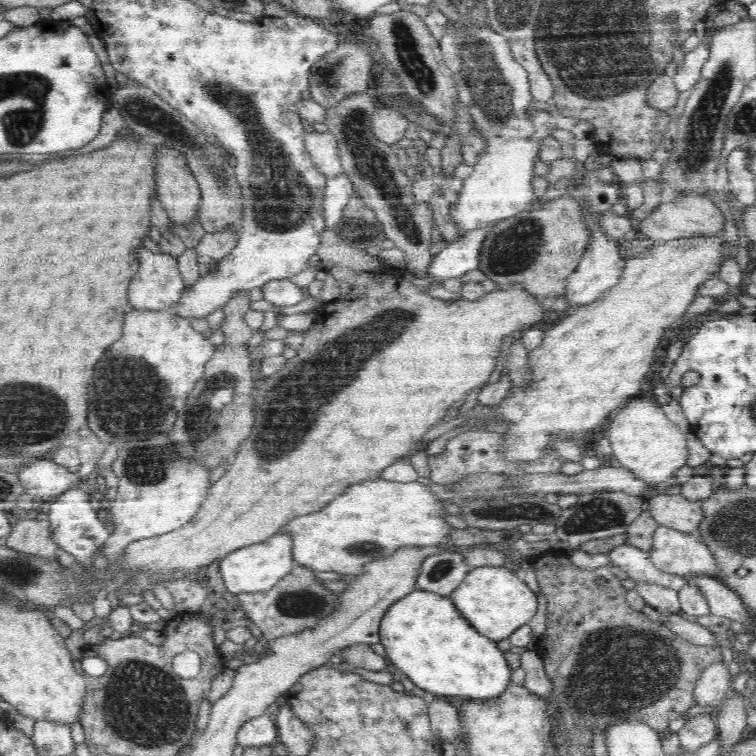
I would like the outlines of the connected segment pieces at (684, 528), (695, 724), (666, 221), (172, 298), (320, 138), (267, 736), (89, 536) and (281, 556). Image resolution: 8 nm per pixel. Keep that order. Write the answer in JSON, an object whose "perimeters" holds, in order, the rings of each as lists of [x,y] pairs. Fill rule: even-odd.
{"perimeters":[[[[657,490],[645,500],[646,509],[659,526],[668,526],[686,534],[694,534],[697,536],[696,539],[702,541],[698,534],[704,516],[701,501],[692,502],[681,494],[667,495]]],[[[696,715],[677,732],[684,752],[694,755],[704,744],[719,736],[716,719],[710,715]]],[[[699,191],[664,200],[650,216],[638,222],[639,236],[650,238],[657,243],[688,239],[692,236],[714,236],[714,234],[722,232],[724,228],[722,210],[714,205],[714,201],[710,201],[709,196],[702,195]]],[[[145,247],[138,252],[138,272],[130,281],[128,288],[128,304],[136,311],[162,311],[180,301],[184,288],[182,275],[177,265],[177,259],[162,253],[152,253]]],[[[307,129],[304,144],[316,169],[326,176],[327,180],[343,174],[337,140],[333,134],[330,134],[330,131],[320,133]]],[[[266,712],[263,716],[245,723],[242,729],[237,732],[237,743],[244,749],[274,744],[278,740],[275,719],[272,714]]],[[[78,482],[70,490],[56,497],[47,504],[46,511],[49,514],[49,529],[52,539],[58,545],[59,551],[68,552],[76,558],[77,564],[83,564],[85,568],[92,568],[94,553],[100,549],[109,537],[110,532],[104,527],[104,523],[98,519],[96,510],[91,508],[88,488],[92,488],[92,482]]],[[[280,532],[258,544],[238,548],[220,559],[219,569],[227,591],[234,595],[270,590],[295,567],[292,556],[292,535]]]]}

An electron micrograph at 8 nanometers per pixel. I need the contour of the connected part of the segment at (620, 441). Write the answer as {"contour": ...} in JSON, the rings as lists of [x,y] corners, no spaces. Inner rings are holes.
{"contour":[[[640,395],[628,401],[620,408],[618,414],[613,414],[608,421],[607,437],[612,446],[612,453],[620,466],[629,468],[638,478],[646,483],[656,484],[668,480],[675,476],[675,472],[688,462],[687,440],[684,433],[680,431],[678,425],[670,421],[659,404],[654,404],[652,400],[642,400]]]}

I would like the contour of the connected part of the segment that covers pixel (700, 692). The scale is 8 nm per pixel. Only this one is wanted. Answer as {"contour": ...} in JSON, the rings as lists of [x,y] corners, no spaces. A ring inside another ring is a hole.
{"contour":[[[724,661],[708,666],[696,682],[692,698],[699,706],[717,706],[732,692],[732,677]]]}

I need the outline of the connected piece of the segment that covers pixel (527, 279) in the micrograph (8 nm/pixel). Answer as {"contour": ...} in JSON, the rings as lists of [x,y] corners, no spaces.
{"contour":[[[570,196],[541,200],[530,211],[500,220],[492,227],[482,250],[479,269],[495,282],[496,290],[522,286],[540,302],[565,293],[567,278],[578,268],[593,233],[582,219],[583,210]]]}

